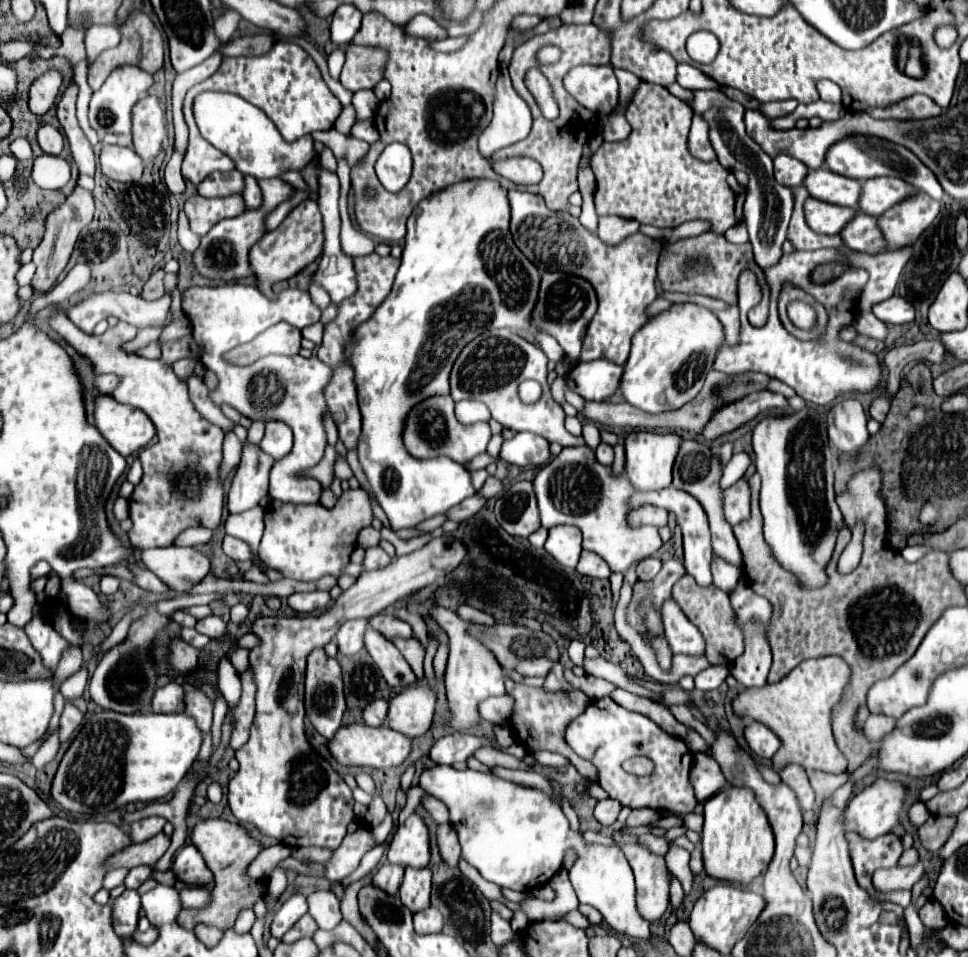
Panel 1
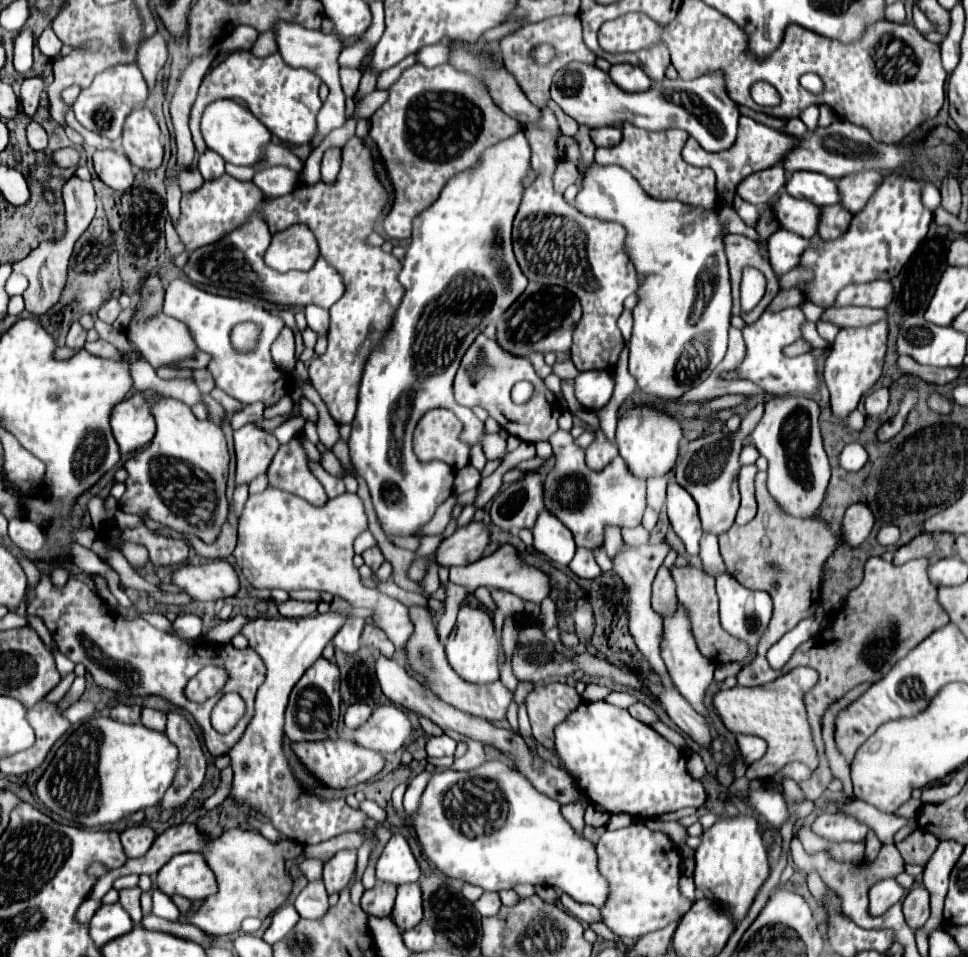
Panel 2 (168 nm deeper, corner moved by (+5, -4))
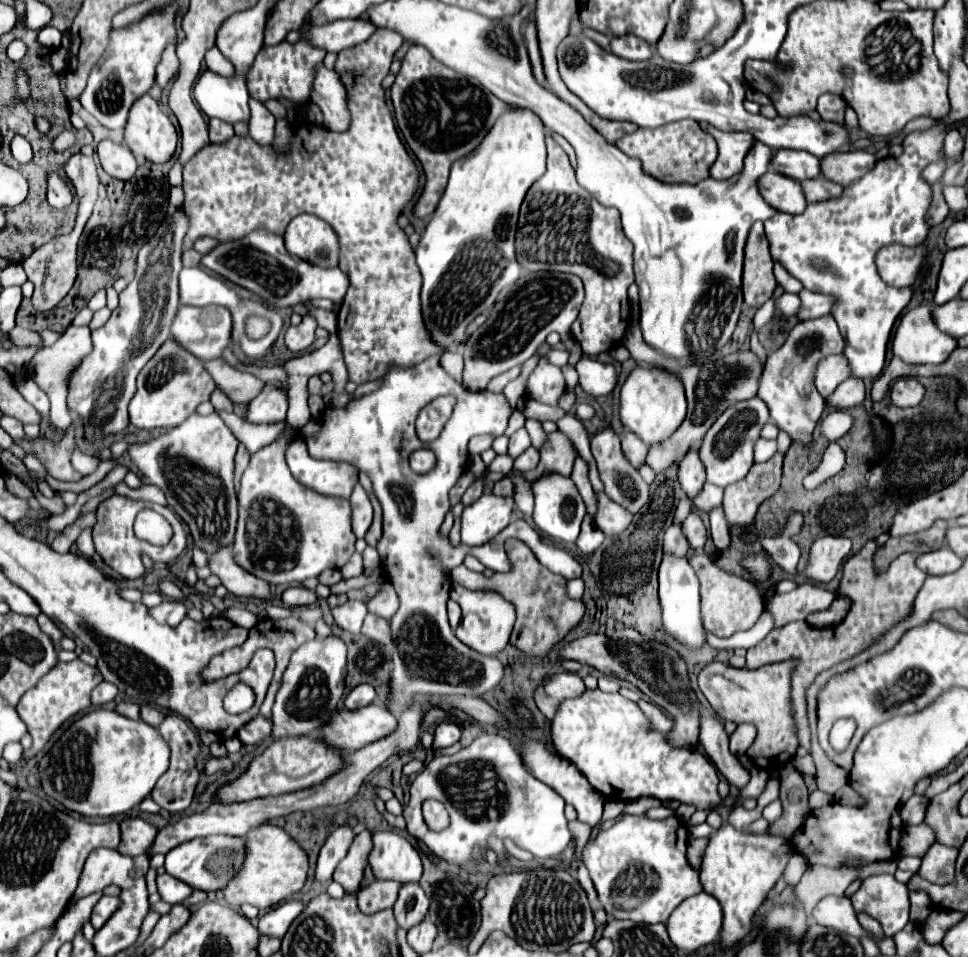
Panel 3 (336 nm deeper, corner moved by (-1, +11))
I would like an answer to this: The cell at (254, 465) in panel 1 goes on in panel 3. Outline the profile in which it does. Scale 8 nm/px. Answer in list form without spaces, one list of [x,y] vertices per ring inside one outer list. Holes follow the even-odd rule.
[[[264,384],[262,392],[250,402],[246,420],[254,424],[280,422],[280,420],[286,420],[286,410],[288,410],[286,390],[274,384]]]

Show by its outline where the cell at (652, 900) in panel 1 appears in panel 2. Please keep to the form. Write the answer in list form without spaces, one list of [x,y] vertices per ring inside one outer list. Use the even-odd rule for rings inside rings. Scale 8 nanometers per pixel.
[[[630,825],[616,831],[606,831],[600,841],[596,843],[600,871],[610,881],[610,897],[608,903],[602,907],[602,919],[608,929],[618,937],[644,937],[650,931],[662,929],[672,921],[680,921],[680,917],[690,909],[690,901],[684,899],[678,891],[678,877],[680,877],[680,857],[674,851],[674,843],[662,831],[650,831],[646,825]]]

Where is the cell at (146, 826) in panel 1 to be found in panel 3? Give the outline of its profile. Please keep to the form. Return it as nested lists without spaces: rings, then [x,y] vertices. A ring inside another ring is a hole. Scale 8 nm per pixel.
[[[128,818],[120,822],[120,830],[122,830],[122,840],[120,840],[118,852],[130,854],[130,856],[146,854],[146,848],[150,848],[150,844],[158,834],[156,828],[144,822],[142,818]]]

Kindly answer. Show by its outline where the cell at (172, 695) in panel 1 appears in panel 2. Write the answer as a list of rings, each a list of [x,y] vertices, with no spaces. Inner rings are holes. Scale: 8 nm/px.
[[[144,707],[142,709],[142,723],[150,729],[156,729],[156,731],[164,731],[166,727],[166,713],[160,711],[160,709],[150,709],[150,707]]]

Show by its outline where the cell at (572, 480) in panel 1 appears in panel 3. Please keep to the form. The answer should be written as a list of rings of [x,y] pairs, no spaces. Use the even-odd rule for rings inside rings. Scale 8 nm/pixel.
[[[626,432],[626,434],[622,436],[622,452],[624,452],[626,458],[630,460],[630,464],[632,464],[634,468],[638,468],[638,466],[644,462],[644,458],[646,458],[648,446],[646,446],[642,440],[638,440],[638,436],[634,436],[632,432]]]

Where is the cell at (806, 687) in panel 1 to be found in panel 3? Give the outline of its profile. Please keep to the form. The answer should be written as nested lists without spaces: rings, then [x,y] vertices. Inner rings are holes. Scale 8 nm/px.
[[[710,662],[698,674],[698,686],[714,712],[722,720],[730,720],[734,724],[750,722],[756,726],[754,744],[748,748],[748,756],[756,762],[756,766],[770,770],[770,766],[784,766],[798,748],[798,738],[794,730],[794,718],[790,714],[790,674],[794,670],[794,662],[780,662],[762,666],[758,670],[734,668],[724,662]]]

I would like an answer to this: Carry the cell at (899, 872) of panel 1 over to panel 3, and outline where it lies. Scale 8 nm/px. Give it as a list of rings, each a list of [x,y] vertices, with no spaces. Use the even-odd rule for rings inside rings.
[[[890,874],[870,876],[862,880],[858,892],[852,896],[852,906],[856,912],[876,918],[886,936],[894,936],[908,922],[908,888]]]

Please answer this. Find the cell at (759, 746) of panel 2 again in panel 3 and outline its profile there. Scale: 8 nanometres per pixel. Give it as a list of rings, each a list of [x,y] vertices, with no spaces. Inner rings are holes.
[[[740,724],[734,730],[734,734],[730,736],[730,752],[736,756],[746,754],[752,740],[754,740],[754,726],[752,724]]]

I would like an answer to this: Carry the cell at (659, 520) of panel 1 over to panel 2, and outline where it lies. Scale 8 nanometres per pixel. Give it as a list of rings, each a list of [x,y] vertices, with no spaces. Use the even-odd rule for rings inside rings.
[[[674,471],[666,473],[664,477],[652,477],[648,479],[648,507],[660,513],[664,509],[664,499],[666,499],[666,485]]]

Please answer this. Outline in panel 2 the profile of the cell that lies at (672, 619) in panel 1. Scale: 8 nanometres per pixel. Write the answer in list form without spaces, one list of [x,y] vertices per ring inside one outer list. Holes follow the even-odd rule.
[[[660,567],[652,585],[652,609],[660,617],[672,617],[678,607],[678,599],[674,593],[674,579],[670,577],[670,569]]]

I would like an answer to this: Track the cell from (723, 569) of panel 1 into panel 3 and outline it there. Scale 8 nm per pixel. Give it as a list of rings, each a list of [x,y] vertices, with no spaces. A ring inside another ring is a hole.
[[[704,484],[702,492],[698,492],[698,496],[694,498],[694,506],[696,510],[708,512],[712,506],[722,504],[722,488],[718,488],[716,484]]]

